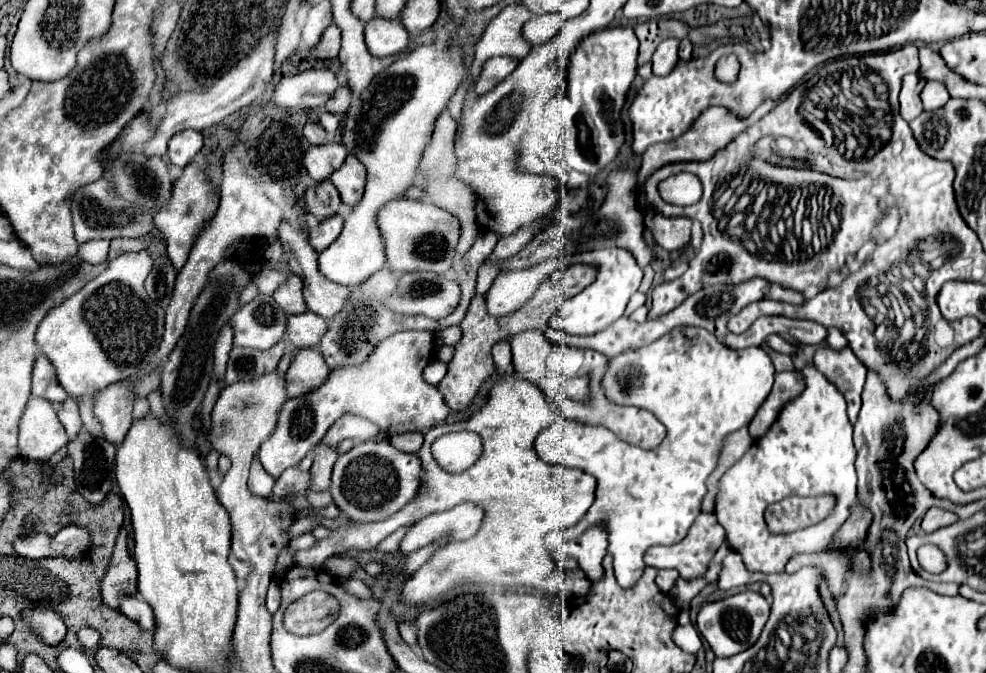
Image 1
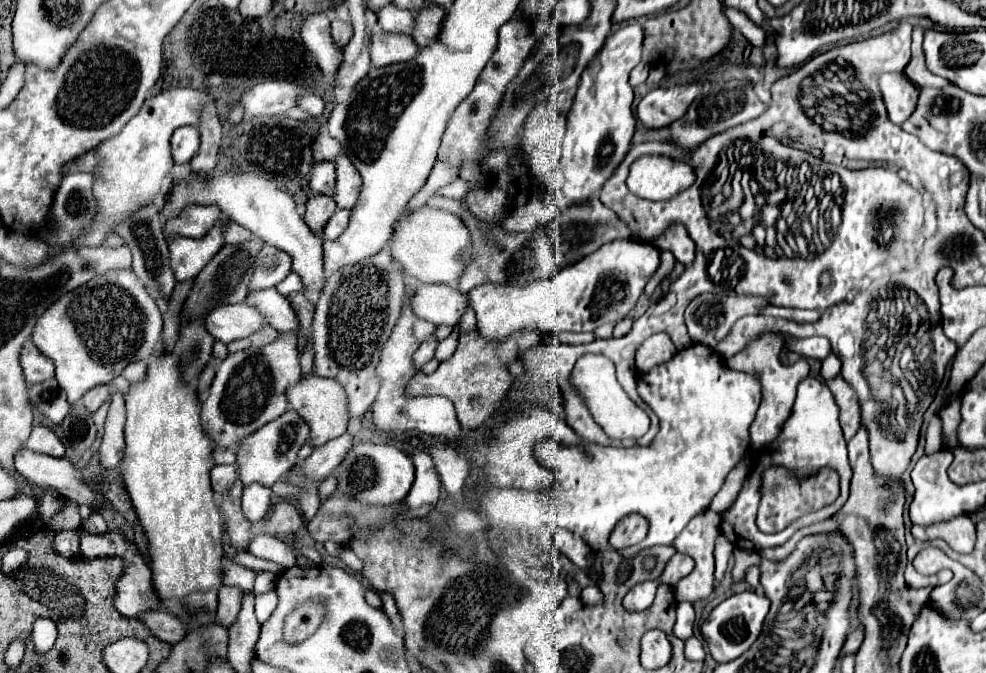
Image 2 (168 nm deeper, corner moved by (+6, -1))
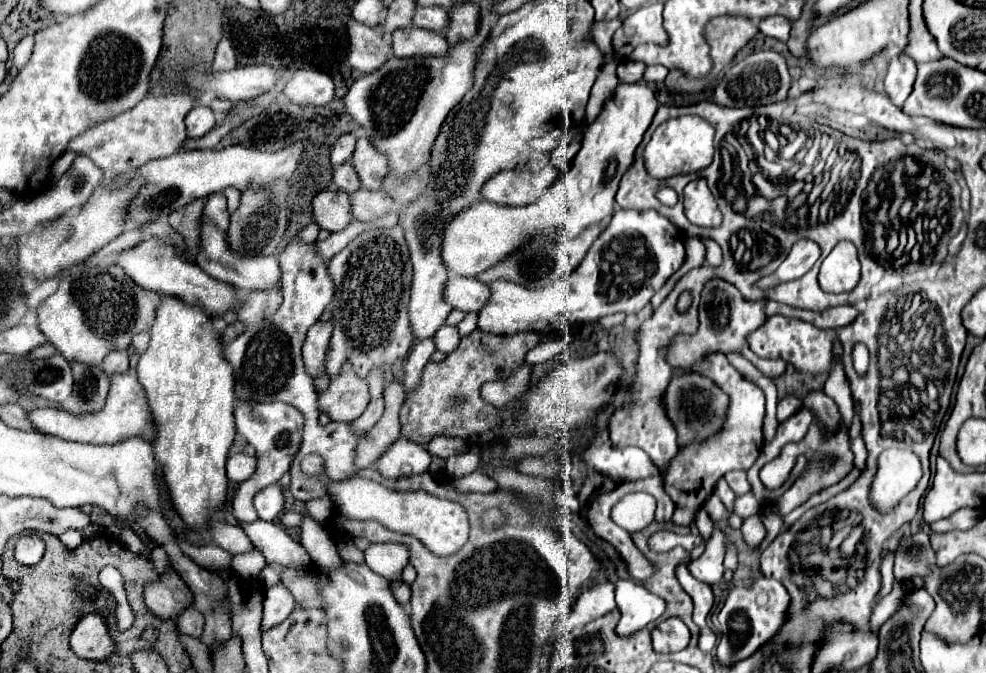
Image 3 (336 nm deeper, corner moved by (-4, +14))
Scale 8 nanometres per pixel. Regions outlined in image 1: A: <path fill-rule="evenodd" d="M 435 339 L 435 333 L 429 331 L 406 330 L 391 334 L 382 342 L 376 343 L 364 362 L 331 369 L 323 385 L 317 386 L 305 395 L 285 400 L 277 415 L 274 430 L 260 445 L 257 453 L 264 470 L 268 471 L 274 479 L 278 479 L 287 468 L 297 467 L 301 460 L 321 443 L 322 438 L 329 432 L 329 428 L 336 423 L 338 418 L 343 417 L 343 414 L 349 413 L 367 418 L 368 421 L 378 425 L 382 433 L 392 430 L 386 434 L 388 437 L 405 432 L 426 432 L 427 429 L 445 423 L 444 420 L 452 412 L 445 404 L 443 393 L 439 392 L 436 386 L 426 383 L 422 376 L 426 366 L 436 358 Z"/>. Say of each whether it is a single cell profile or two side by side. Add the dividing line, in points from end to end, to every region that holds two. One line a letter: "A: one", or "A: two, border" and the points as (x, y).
A: one

